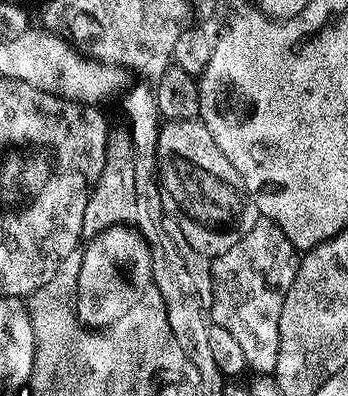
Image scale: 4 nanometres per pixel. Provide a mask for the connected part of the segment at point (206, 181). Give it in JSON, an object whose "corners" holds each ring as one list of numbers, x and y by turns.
{"corners":[[201,119,166,121,158,131,154,163,162,212,173,224,180,227,181,240,187,241,196,252,203,253,206,259,213,259,219,253,228,251,228,247,232,247,232,243,236,243,240,236,238,224,242,221,243,194,240,192,238,173,232,163,228,163,224,151,216,147,216,139,212,139,208,127,204,127]]}

